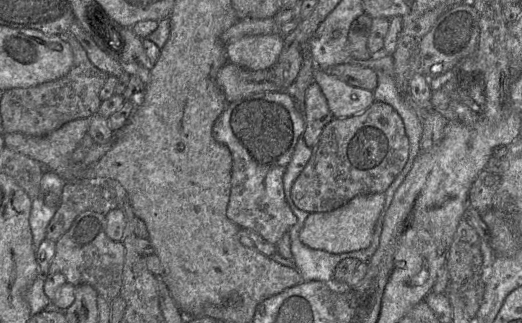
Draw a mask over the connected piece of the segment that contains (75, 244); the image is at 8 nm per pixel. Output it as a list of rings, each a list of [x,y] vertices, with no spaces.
[[[91,209],[80,213],[69,230],[55,242],[55,255],[48,273],[62,273],[74,286],[89,284],[108,301],[119,296],[122,288],[125,247],[106,234],[106,216]]]

